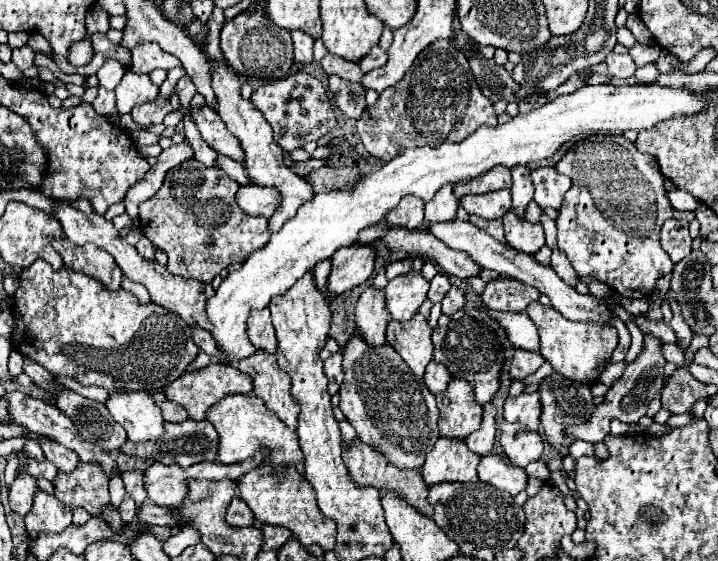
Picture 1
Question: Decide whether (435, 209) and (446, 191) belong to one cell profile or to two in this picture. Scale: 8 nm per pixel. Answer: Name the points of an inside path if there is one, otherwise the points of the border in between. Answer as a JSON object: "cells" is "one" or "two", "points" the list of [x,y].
{"cells":"one","points":[[439,202]]}

